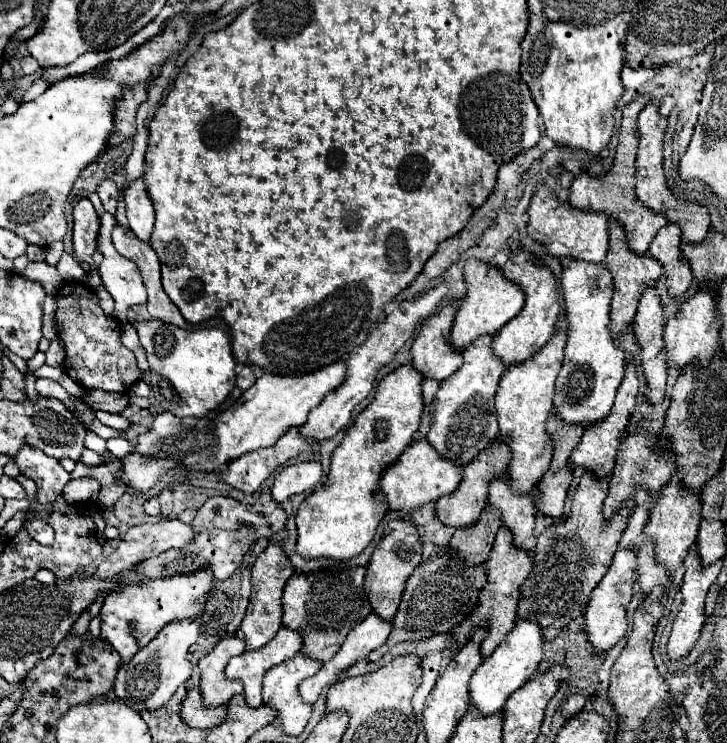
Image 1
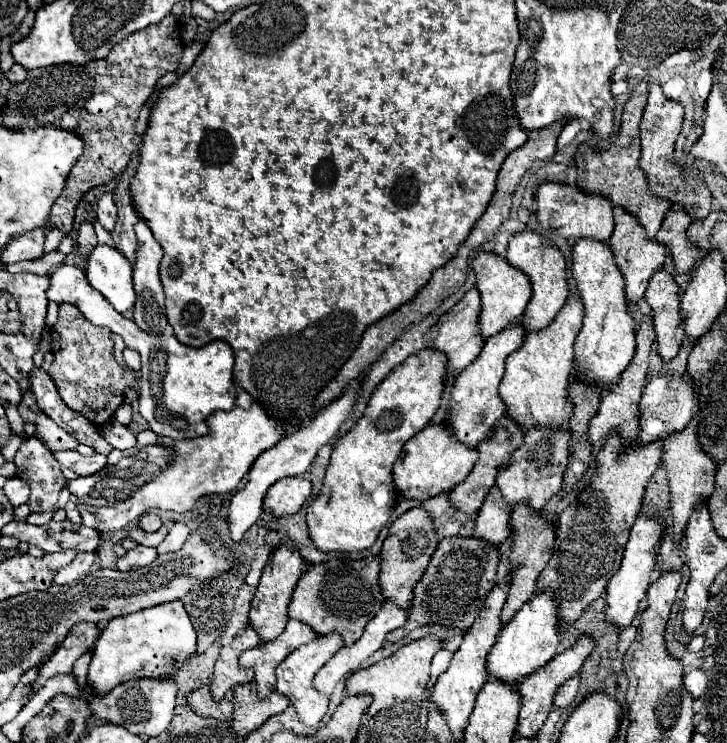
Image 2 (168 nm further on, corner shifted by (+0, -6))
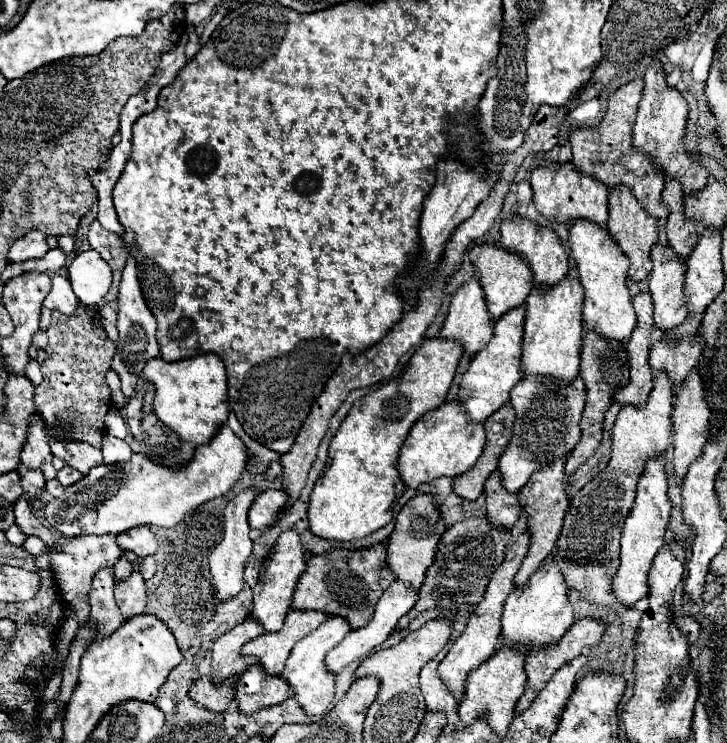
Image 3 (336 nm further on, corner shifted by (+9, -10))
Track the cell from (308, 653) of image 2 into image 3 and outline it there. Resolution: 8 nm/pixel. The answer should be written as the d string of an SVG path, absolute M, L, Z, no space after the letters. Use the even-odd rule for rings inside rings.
M329 616L323 626L319 626L315 632L307 634L303 640L299 640L295 644L295 648L291 650L291 654L287 658L287 664L285 664L283 672L279 674L289 684L289 688L293 692L297 704L311 718L325 714L327 708L329 708L329 704L331 704L331 700L333 700L333 694L335 694L335 688L333 688L335 686L335 676L327 672L323 660L325 660L325 654L347 636L347 632L349 632L349 624L343 618Z

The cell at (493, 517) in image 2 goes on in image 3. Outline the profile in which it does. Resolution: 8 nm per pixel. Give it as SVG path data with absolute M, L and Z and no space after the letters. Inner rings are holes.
M497 470L485 482L485 508L489 522L505 530L511 530L521 514L519 496L511 492L503 492Z

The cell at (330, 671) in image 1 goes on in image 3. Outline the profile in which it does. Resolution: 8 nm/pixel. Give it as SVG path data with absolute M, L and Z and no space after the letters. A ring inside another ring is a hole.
M395 580L395 582L387 588L387 592L383 592L383 596L379 598L379 604L375 606L375 614L373 614L373 618L369 620L369 624L367 624L365 628L359 628L359 630L349 632L333 650L327 652L327 656L325 656L325 666L327 666L327 670L329 670L331 674L339 674L347 664L351 664L351 662L355 662L355 660L359 660L359 658L369 656L369 654L373 652L373 648L377 648L379 644L383 644L383 642L391 636L391 632L395 630L399 618L401 618L403 614L407 614L407 612L413 608L415 602L417 602L417 592L407 590L407 586L405 586L401 580Z

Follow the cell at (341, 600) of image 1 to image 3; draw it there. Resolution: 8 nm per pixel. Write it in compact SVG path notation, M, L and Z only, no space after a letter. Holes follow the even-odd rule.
M385 542L363 550L335 550L321 556L311 556L305 572L301 574L293 592L293 610L317 610L327 616L341 616L349 622L351 630L363 628L375 610L381 594L395 580L385 562Z

